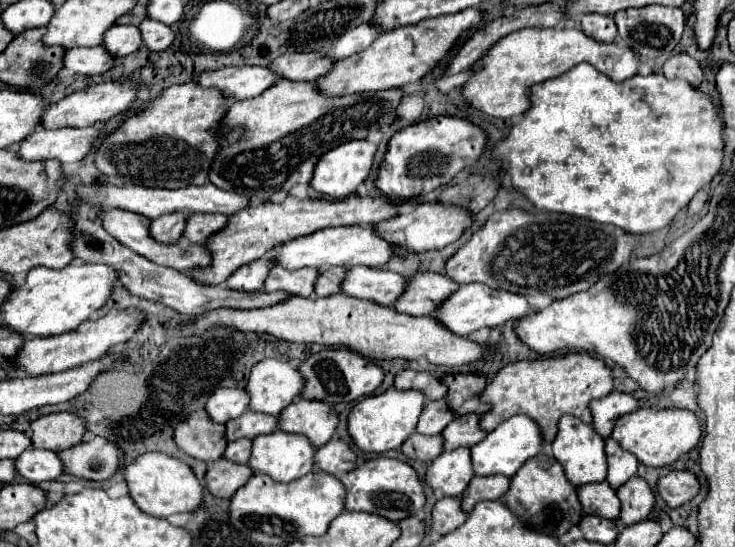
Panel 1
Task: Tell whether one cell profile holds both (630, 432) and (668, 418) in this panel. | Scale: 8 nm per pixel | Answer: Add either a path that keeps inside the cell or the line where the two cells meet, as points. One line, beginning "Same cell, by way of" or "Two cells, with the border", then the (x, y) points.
Same cell, by way of (649, 425)

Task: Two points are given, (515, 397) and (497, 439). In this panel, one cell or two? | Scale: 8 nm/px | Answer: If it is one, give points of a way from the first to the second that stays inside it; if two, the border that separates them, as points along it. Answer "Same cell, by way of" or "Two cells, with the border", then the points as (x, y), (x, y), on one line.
Two cells, with the border (489, 433), (502, 422), (508, 420), (508, 418), (512, 418), (516, 414), (525, 414), (540, 425), (547, 446)

